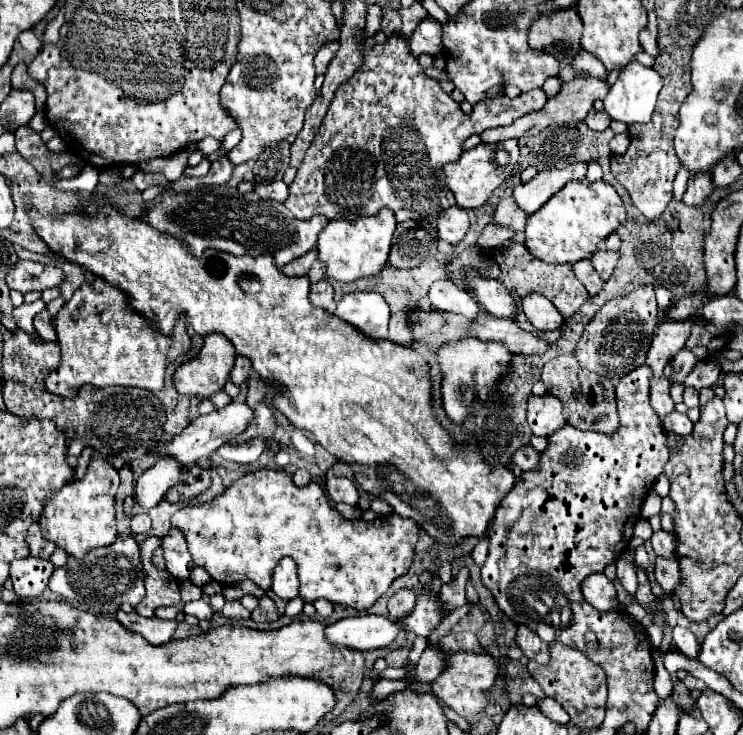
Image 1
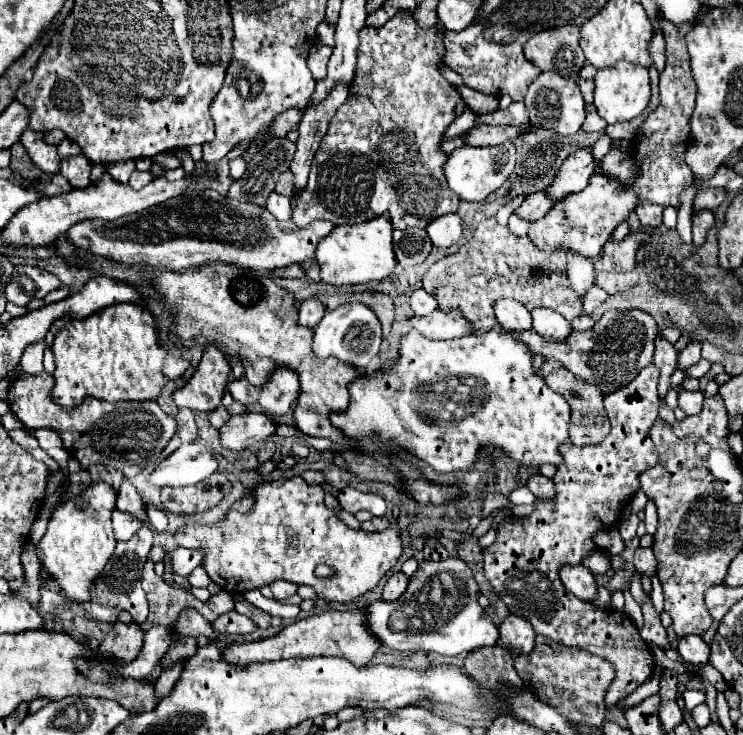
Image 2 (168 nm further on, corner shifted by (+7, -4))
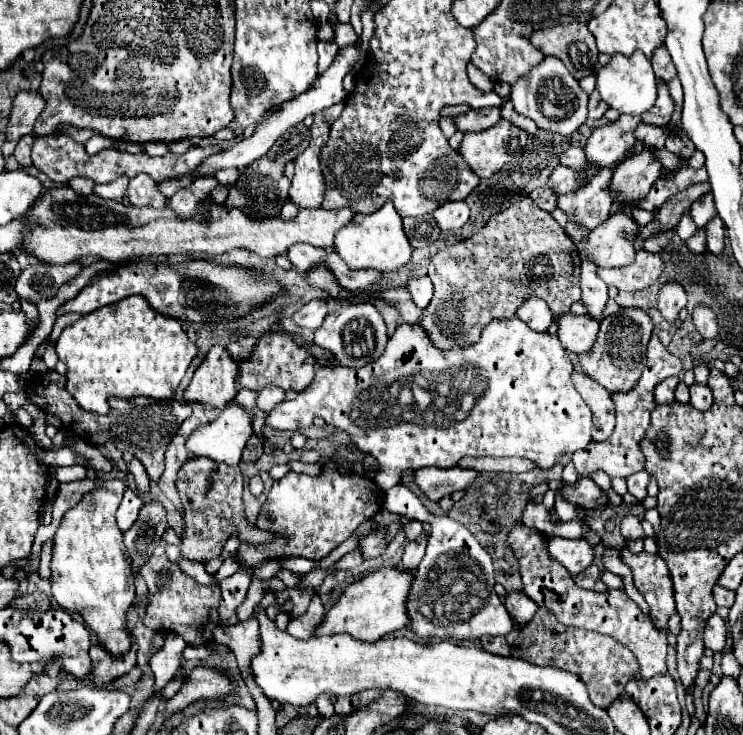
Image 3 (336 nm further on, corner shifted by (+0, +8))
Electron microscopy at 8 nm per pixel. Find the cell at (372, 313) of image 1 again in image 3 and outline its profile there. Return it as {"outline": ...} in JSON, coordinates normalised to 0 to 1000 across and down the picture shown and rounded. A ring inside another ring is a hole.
{"outline":[[[483,411],[483,414],[459,416],[451,424],[443,424],[435,444],[424,452],[421,465],[435,476],[445,479],[456,498],[486,501],[497,493],[505,493],[515,482],[521,468],[521,449],[510,422],[499,411]]]}

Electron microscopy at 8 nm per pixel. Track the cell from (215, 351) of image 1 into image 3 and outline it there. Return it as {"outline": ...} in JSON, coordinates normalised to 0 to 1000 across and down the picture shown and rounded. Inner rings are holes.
{"outline":[[[287,471],[273,495],[262,503],[249,531],[249,544],[300,558],[319,536],[319,512],[322,495],[300,471]]]}

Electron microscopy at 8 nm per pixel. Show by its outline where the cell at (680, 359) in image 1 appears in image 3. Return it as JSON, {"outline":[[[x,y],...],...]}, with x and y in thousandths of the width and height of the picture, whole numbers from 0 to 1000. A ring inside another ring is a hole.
{"outline":[[[949,414],[935,416],[930,430],[933,430],[933,441],[935,441],[938,452],[943,454],[943,460],[962,460],[965,457],[965,452],[968,452],[965,427],[954,416],[949,416]]]}

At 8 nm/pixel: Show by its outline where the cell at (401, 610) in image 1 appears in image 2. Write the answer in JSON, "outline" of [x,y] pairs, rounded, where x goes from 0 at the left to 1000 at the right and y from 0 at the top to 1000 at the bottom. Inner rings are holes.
{"outline":[[[541,778],[525,784],[525,789],[522,789],[520,797],[517,797],[514,816],[517,816],[517,819],[530,819],[530,816],[536,816],[536,814],[544,808],[546,797],[549,797],[549,786],[546,786]]]}

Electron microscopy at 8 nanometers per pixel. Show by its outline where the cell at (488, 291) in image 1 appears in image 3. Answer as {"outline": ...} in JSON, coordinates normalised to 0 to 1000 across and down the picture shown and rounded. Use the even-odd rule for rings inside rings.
{"outline":[[[715,405],[709,408],[709,414],[704,414],[696,424],[696,433],[701,433],[712,446],[717,446],[720,452],[736,452],[739,444],[747,438],[744,424],[739,422],[739,416],[725,408],[725,405]]]}

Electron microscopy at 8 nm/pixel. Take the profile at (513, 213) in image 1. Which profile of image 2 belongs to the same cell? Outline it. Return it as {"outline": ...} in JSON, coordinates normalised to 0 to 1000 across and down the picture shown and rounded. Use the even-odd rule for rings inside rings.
{"outline":[[[719,261],[719,264],[711,264],[705,269],[705,275],[694,283],[694,291],[705,299],[713,299],[713,302],[721,302],[727,299],[740,283],[743,283],[743,272],[738,272],[732,267],[732,261]]]}

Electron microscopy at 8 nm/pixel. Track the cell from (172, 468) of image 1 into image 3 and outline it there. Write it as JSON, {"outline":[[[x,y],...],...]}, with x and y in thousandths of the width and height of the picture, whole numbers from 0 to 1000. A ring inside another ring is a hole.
{"outline":[[[322,550],[306,552],[289,574],[265,582],[254,599],[252,612],[260,620],[279,620],[289,629],[319,634],[332,599],[341,593],[341,563]]]}

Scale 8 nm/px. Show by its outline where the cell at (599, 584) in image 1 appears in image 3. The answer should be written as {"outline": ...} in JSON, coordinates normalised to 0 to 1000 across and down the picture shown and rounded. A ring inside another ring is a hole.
{"outline":[[[742,729],[736,748],[739,756],[750,762],[755,770],[760,770],[769,784],[777,784],[779,778],[785,778],[785,773],[798,767],[798,748],[785,732],[769,735],[755,729]]]}

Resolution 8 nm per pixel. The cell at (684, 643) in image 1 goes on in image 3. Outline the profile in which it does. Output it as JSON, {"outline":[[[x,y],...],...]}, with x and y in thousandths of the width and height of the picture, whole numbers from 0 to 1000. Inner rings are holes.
{"outline":[[[960,835],[952,844],[949,854],[949,882],[957,882],[960,887],[973,887],[978,876],[978,849],[968,835]]]}

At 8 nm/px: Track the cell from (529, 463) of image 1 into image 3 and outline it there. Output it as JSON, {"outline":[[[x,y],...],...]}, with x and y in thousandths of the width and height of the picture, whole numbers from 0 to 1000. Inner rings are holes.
{"outline":[[[785,650],[777,656],[777,664],[769,661],[769,659],[760,659],[755,664],[758,675],[777,686],[777,688],[785,688],[785,691],[806,691],[806,688],[814,688],[820,683],[817,678],[817,669],[812,669],[798,653],[793,650]]]}

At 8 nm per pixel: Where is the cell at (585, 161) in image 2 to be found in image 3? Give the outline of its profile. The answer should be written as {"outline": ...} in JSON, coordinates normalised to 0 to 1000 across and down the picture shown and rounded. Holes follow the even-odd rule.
{"outline":[[[836,158],[830,166],[820,166],[798,177],[795,188],[787,196],[787,210],[793,218],[801,218],[809,229],[830,226],[841,210],[855,201],[855,174],[863,166],[863,158]]]}

